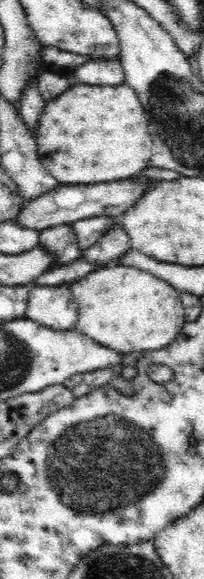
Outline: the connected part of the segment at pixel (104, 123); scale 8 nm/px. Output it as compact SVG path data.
M78 83L70 85L70 89L66 89L62 95L45 101L38 126L32 134L43 167L58 181L58 184L96 185L127 180L150 165L152 139L146 127L148 127L147 117L142 104L138 101L136 92L125 83L116 87Z

